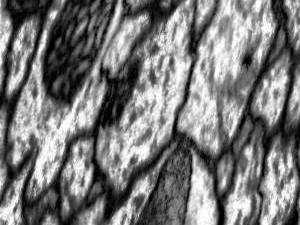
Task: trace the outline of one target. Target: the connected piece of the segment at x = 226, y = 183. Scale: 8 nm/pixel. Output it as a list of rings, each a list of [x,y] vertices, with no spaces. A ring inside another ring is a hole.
[[[224,151],[222,157],[216,161],[214,173],[216,173],[216,193],[218,197],[222,197],[228,191],[234,173],[234,157],[230,151]]]

